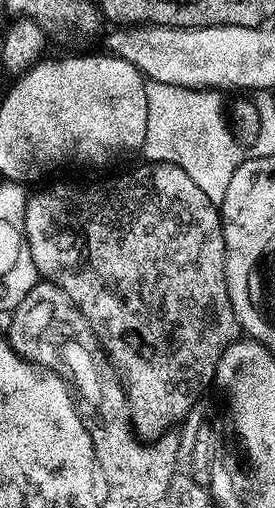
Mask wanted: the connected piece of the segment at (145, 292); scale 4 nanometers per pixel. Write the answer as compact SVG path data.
M167 162L142 163L136 169L131 169L128 173L123 173L120 177L115 177L112 181L107 181L104 185L91 185L88 189L43 189L40 193L32 192L27 199L27 210L25 211L25 235L29 239L29 251L33 255L33 263L37 267L40 278L44 281L52 281L57 287L61 287L61 291L65 291L65 295L76 299L83 310L95 324L95 329L99 331L99 335L105 343L105 351L107 352L108 362L113 366L114 372L121 378L121 384L127 390L127 406L131 408L131 427L135 431L136 437L140 439L158 439L172 428L171 425L175 422L186 418L187 413L194 407L201 396L208 392L208 389L213 385L215 374L212 372L215 369L215 358L218 358L221 352L227 350L230 345L240 336L239 320L233 311L233 303L229 303L229 291L225 287L225 235L223 234L223 219L219 216L217 206L210 201L209 196L193 183L189 175L185 173L179 166Z

